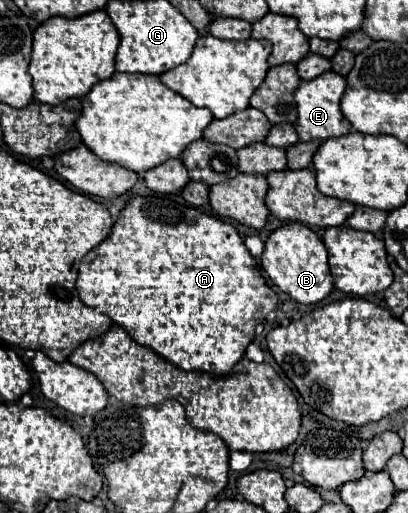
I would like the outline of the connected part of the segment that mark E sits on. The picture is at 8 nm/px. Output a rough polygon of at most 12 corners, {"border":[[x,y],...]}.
{"border":[[328,70],[294,90],[302,142],[352,130],[346,78]]}

